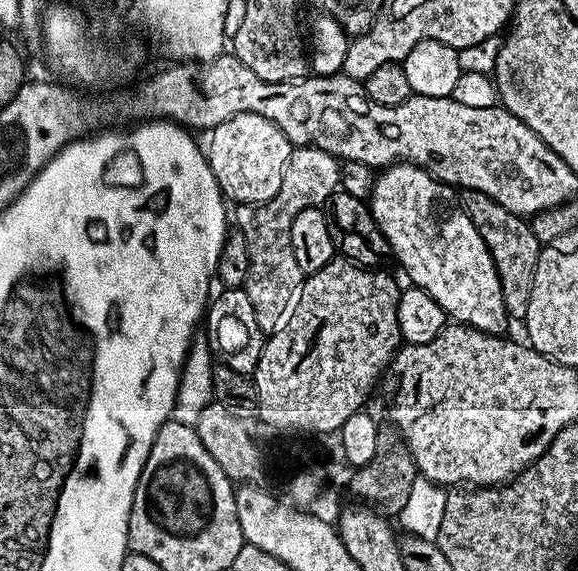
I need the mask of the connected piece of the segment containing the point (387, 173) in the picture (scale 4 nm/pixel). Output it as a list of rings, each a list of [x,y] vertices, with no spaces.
[[[394,163],[383,168],[375,176],[370,196],[372,216],[385,241],[392,247],[395,262],[404,266],[411,282],[421,287],[442,309],[448,312],[449,320],[466,327],[477,327],[487,335],[505,334],[504,326],[510,323],[510,316],[500,288],[500,278],[494,261],[486,249],[486,241],[474,229],[474,221],[464,212],[461,200],[454,196],[453,188],[436,179],[424,168],[414,163]]]

